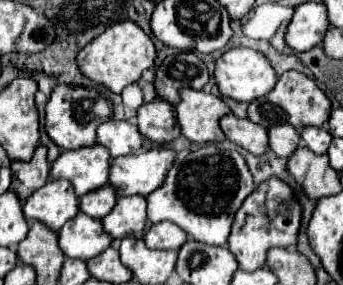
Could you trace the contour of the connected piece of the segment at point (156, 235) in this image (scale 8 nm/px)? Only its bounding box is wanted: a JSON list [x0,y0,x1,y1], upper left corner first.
[143,222,187,250]

